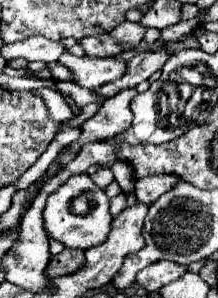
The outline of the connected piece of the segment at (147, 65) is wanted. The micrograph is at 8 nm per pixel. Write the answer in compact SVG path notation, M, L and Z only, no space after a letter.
M163 44L155 50L147 50L147 52L137 52L127 66L127 76L123 76L123 80L115 80L111 84L103 84L103 88L97 88L95 92L109 98L115 92L123 90L123 88L133 88L139 82L147 80L151 74L155 74L155 70L161 70L163 64L167 62L167 58L171 56L171 50Z

